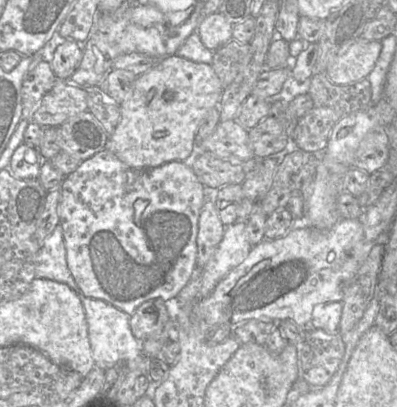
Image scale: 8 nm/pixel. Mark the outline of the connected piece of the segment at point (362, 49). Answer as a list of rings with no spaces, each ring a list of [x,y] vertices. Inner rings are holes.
[[[357,40],[336,57],[325,74],[335,85],[359,82],[371,73],[381,49],[381,41]]]

